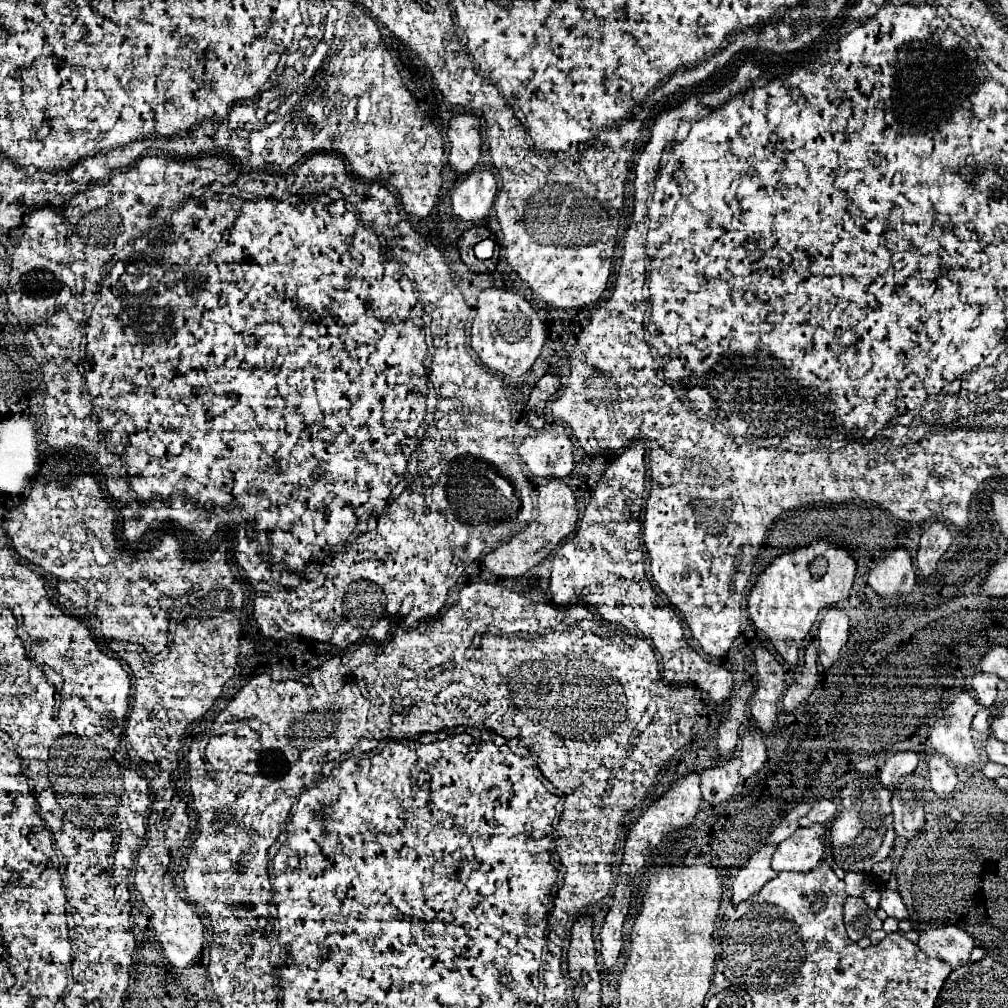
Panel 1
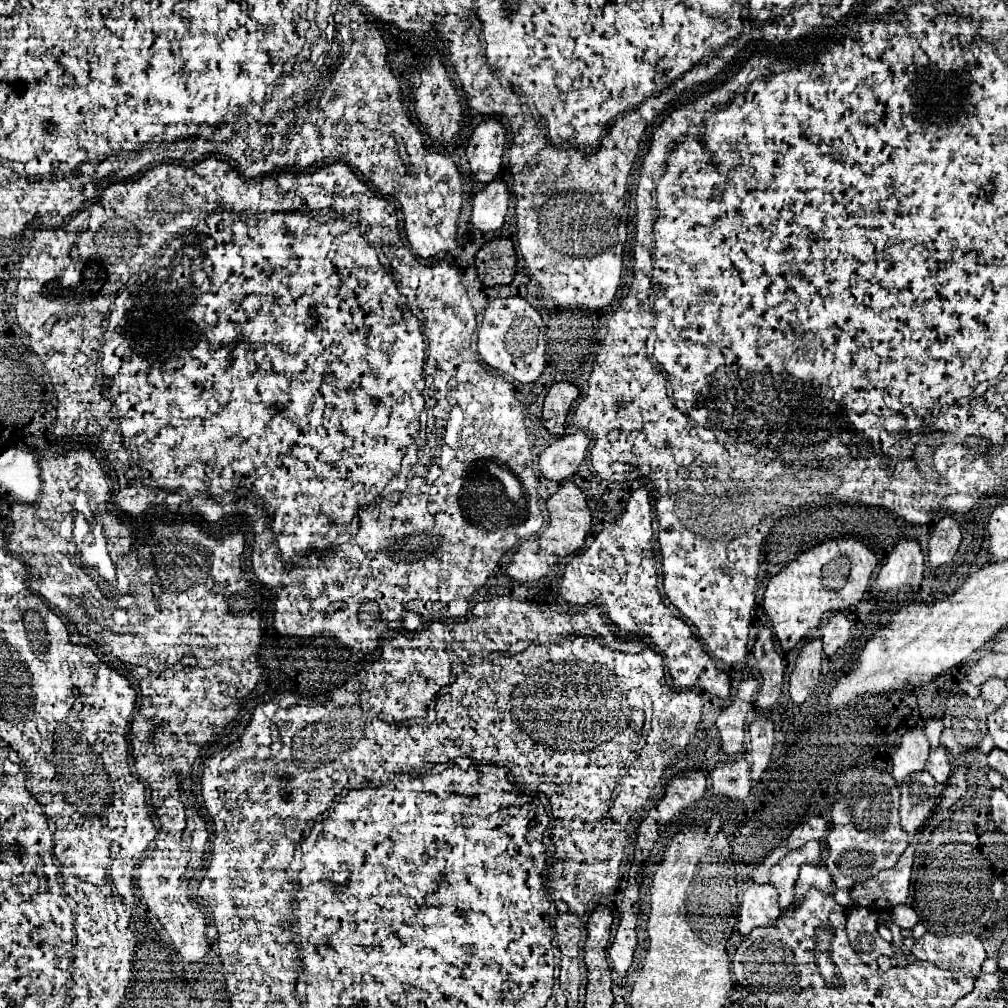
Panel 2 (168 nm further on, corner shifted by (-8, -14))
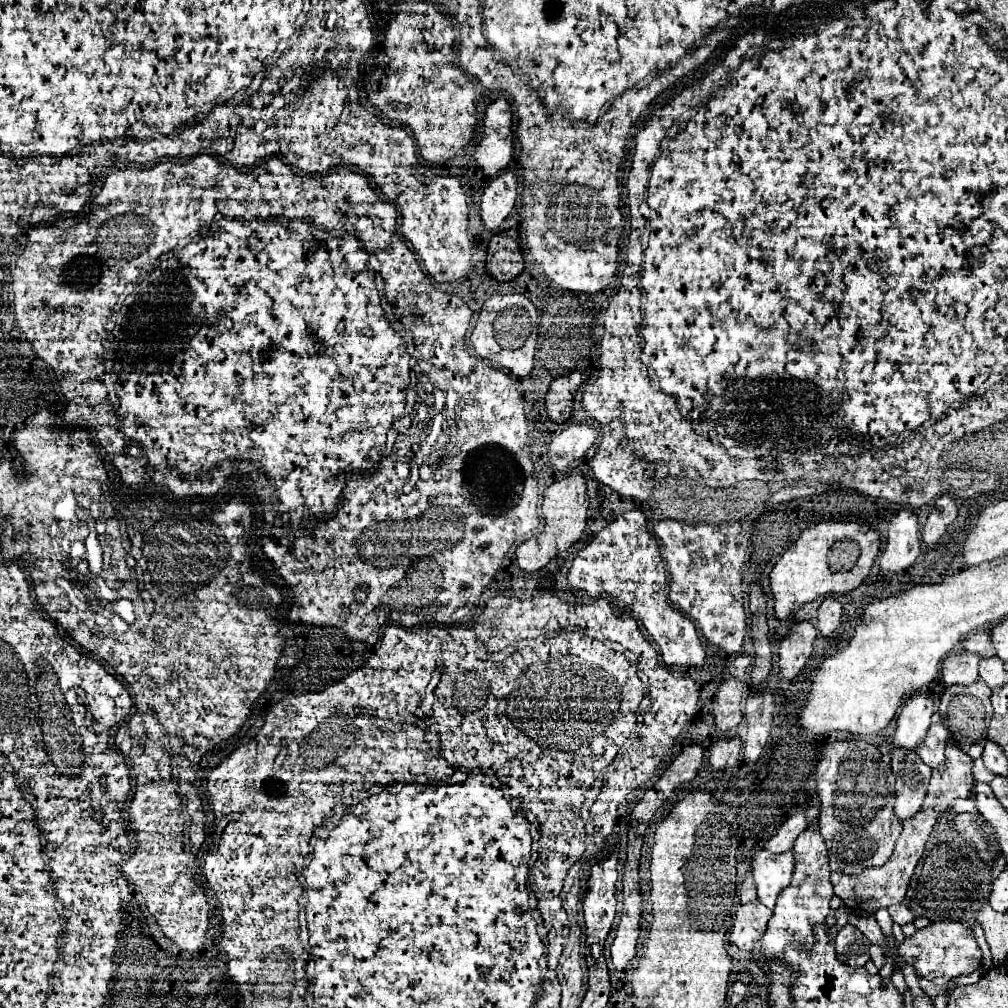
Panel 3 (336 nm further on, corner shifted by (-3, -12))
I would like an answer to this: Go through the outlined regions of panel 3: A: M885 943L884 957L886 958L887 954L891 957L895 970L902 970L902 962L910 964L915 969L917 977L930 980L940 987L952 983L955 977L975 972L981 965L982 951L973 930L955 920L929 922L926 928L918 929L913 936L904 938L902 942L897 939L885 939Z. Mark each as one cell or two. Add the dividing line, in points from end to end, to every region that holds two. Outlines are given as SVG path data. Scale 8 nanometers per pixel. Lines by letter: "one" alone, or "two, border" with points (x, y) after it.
A: one

